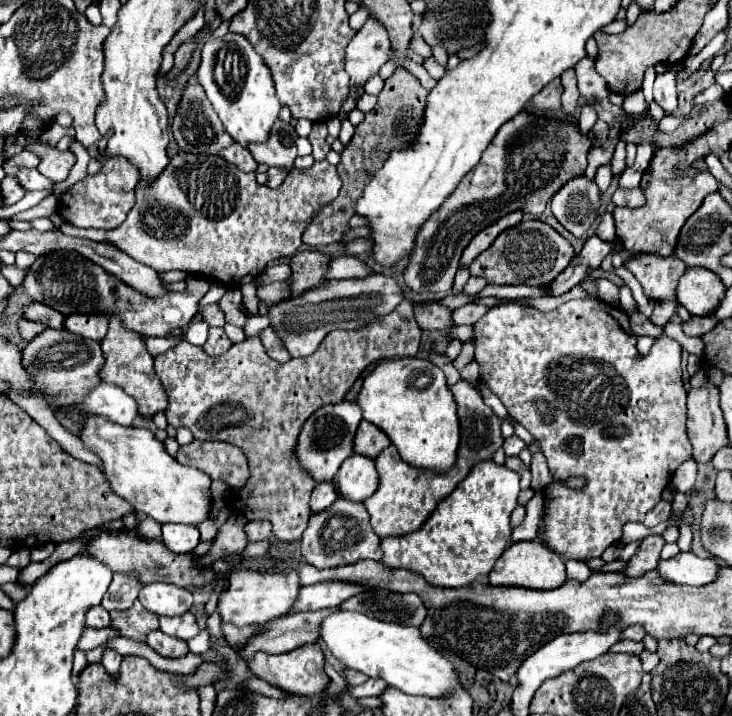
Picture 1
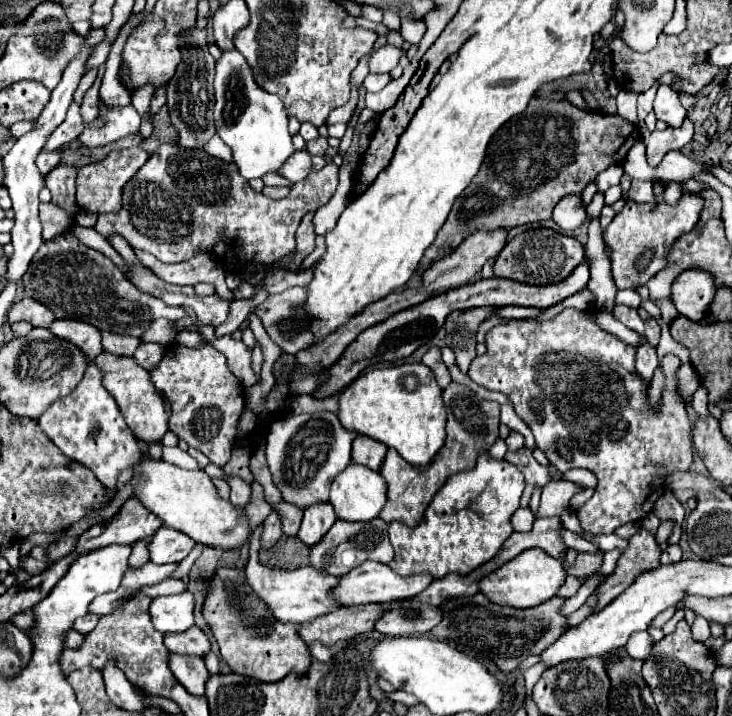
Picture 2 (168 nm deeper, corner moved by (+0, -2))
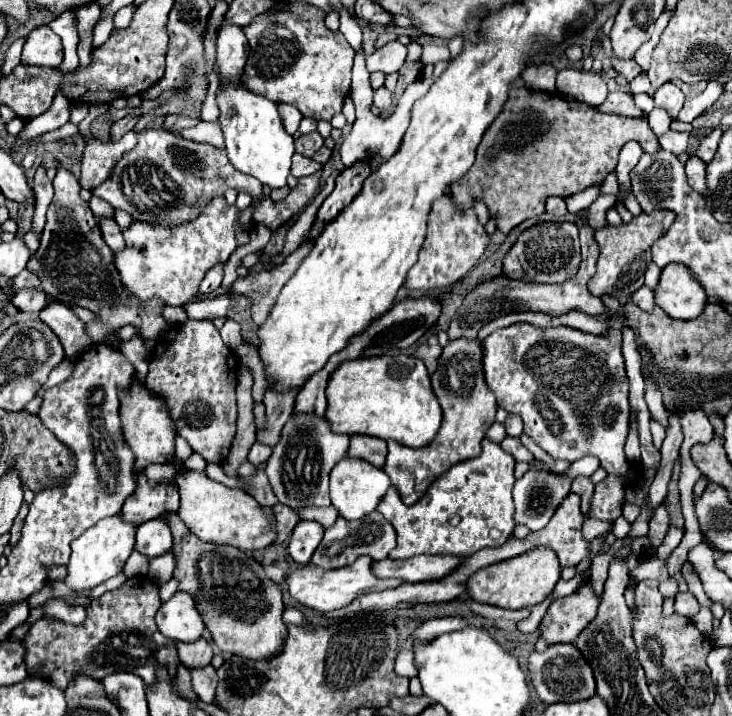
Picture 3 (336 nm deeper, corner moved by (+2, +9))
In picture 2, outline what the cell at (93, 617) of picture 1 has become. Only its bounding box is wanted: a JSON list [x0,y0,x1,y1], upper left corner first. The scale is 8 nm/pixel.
[74,613,100,633]

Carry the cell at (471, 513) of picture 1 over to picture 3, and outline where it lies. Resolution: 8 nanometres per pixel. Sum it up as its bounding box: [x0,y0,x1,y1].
[378,440,514,560]

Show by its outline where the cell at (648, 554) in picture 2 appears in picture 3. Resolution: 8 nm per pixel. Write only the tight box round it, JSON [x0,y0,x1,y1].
[540,584,600,644]

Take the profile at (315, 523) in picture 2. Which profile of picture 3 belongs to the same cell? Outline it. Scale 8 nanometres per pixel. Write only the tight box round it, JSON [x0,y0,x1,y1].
[288,520,324,564]

